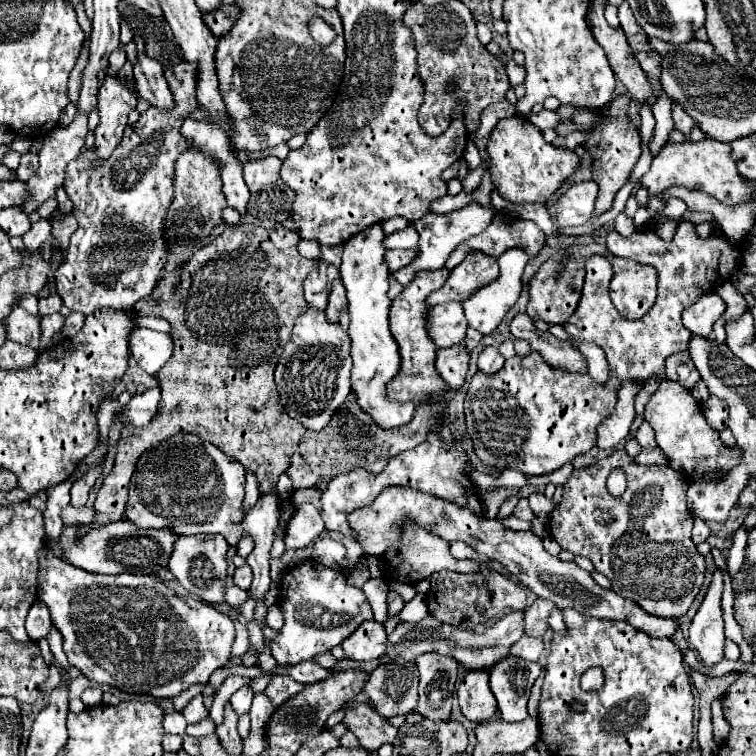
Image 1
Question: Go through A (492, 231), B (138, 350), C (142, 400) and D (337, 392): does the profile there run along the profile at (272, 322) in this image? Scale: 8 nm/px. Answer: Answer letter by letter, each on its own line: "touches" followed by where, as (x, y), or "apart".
A: apart
B: touches (170, 355)
C: touches (153, 418)
D: touches (274, 371)

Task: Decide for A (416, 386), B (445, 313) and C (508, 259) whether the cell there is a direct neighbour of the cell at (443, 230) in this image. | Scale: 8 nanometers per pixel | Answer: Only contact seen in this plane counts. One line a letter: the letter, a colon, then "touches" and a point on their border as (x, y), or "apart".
A: touches (421, 270)
B: apart
C: apart

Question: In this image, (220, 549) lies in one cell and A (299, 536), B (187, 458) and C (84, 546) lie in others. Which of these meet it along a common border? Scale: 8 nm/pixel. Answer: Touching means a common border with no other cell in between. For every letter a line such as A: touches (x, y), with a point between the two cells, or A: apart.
A: apart
B: touches (206, 533)
C: touches (172, 551)

